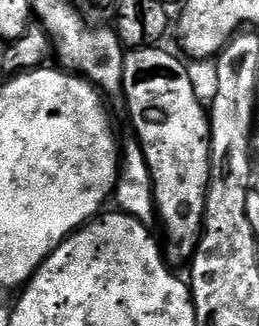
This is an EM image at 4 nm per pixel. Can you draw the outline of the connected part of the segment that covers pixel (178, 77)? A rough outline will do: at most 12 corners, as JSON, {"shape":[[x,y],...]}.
{"shape":[[161,46],[126,51],[123,99],[167,254],[205,229],[209,116]]}

